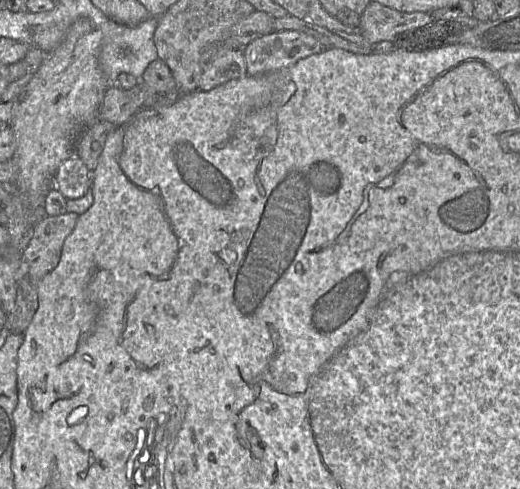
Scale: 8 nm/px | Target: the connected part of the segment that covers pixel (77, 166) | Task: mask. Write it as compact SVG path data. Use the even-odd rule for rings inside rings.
M73 154L57 168L53 188L66 199L79 199L88 191L91 174L83 161Z

